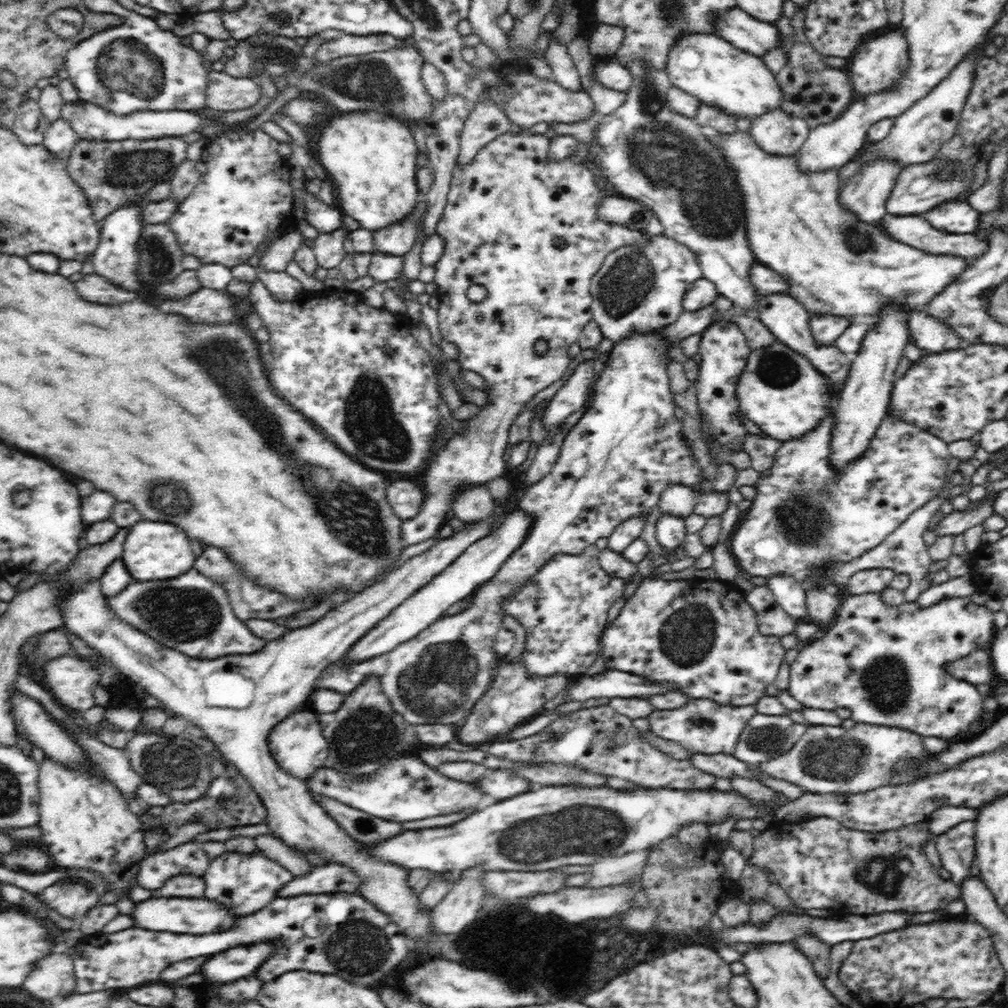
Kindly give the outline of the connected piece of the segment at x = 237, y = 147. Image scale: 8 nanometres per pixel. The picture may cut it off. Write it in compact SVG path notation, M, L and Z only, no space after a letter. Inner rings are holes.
M244 124L208 141L207 172L168 222L186 255L197 256L202 265L218 263L232 268L247 263L258 245L280 228L280 218L290 216L290 210L293 211L294 195L290 185L291 166L280 158L278 147L278 141L267 133L261 129L247 130ZM254 222L264 226L262 236L230 238L230 232L240 232L242 226L246 228L246 224L252 226Z

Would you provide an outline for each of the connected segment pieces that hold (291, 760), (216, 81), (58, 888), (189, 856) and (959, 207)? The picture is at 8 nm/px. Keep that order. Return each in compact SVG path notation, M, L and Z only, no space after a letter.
M300 709L289 714L270 731L268 742L269 751L276 763L291 776L296 776L304 782L310 776L314 776L314 772L318 772L317 768L326 766L329 754L328 742L315 710Z
M210 69L206 107L218 111L242 110L254 106L261 97L258 81L232 77L224 71Z
M56 882L44 888L42 896L52 910L58 910L58 914L66 918L82 916L84 912L94 908L100 900L98 893L76 882Z
M192 840L169 850L157 851L146 855L138 866L139 871L137 872L136 882L150 891L157 891L164 886L164 883L171 876L176 876L178 873L202 876L202 874L205 874L208 864L210 864L210 860L208 860L206 852L202 850L199 843Z
M949 200L922 214L938 230L950 234L976 233L981 213L966 201Z

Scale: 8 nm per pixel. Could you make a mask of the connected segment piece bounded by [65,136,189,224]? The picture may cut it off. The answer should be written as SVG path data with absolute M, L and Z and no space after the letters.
M180 136L119 141L79 139L65 163L70 176L86 192L96 223L102 224L105 216L118 207L144 199L144 194L157 182L170 182L175 168L187 159L188 146Z

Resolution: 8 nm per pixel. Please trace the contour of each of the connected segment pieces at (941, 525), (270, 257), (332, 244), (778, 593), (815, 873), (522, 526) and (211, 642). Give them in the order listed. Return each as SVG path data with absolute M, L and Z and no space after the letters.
M997 496L992 497L987 502L982 502L971 512L953 511L951 514L946 515L934 528L936 537L963 534L966 530L982 524L986 518L994 516L996 514L994 513L994 500Z
M294 228L285 240L273 240L260 258L259 264L268 271L285 271L288 262L294 260L295 250L302 246L302 242L304 237L297 228Z
M340 227L334 232L320 233L313 240L316 262L318 266L324 268L324 271L338 267L342 258L344 258L344 240L346 240L348 233L345 228Z
M778 575L766 578L766 586L778 604L790 615L800 621L807 621L805 590L794 575Z
M825 816L808 819L808 822L792 823L788 826L788 832L784 830L770 830L766 829L761 831L758 836L753 838L753 849L754 852L750 854L747 862L752 865L758 865L762 871L767 874L773 872L774 877L778 880L778 886L784 889L786 895L788 895L792 902L796 906L800 906L808 912L809 908L814 908L816 912L824 912L825 908L840 908L840 906L860 906L860 915L880 915L886 911L908 911L910 914L916 914L918 912L932 912L934 910L943 909L945 910L948 903L954 899L961 898L961 888L954 884L951 879L944 879L938 873L938 868L933 866L929 861L928 857L924 854L922 844L928 842L933 834L930 832L927 820L902 826L900 828L882 831L877 833L862 833L858 829L846 828L840 821L834 820Z
M521 509L510 513L502 525L490 536L472 543L457 560L441 574L436 575L428 584L399 604L388 616L385 616L375 628L372 628L362 639L349 648L346 663L364 661L372 657L390 652L402 642L410 640L426 630L430 624L442 618L442 613L452 603L472 594L486 581L489 581L513 552L526 540L532 520Z
M192 568L176 578L132 582L124 590L105 597L106 604L120 620L192 658L218 658L228 654L247 655L260 652L267 641L250 632L245 621L238 619L228 601L228 591L220 583Z

